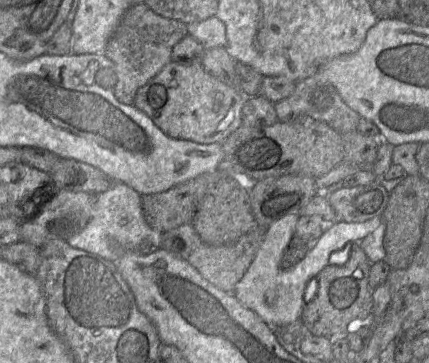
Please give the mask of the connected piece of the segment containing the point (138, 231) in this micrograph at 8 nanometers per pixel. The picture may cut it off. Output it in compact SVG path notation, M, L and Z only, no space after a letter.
M114 182L109 189L96 195L92 215L79 233L67 239L67 243L79 250L117 262L126 250L155 251L161 246L162 232L150 227L142 210L142 195L121 182Z

